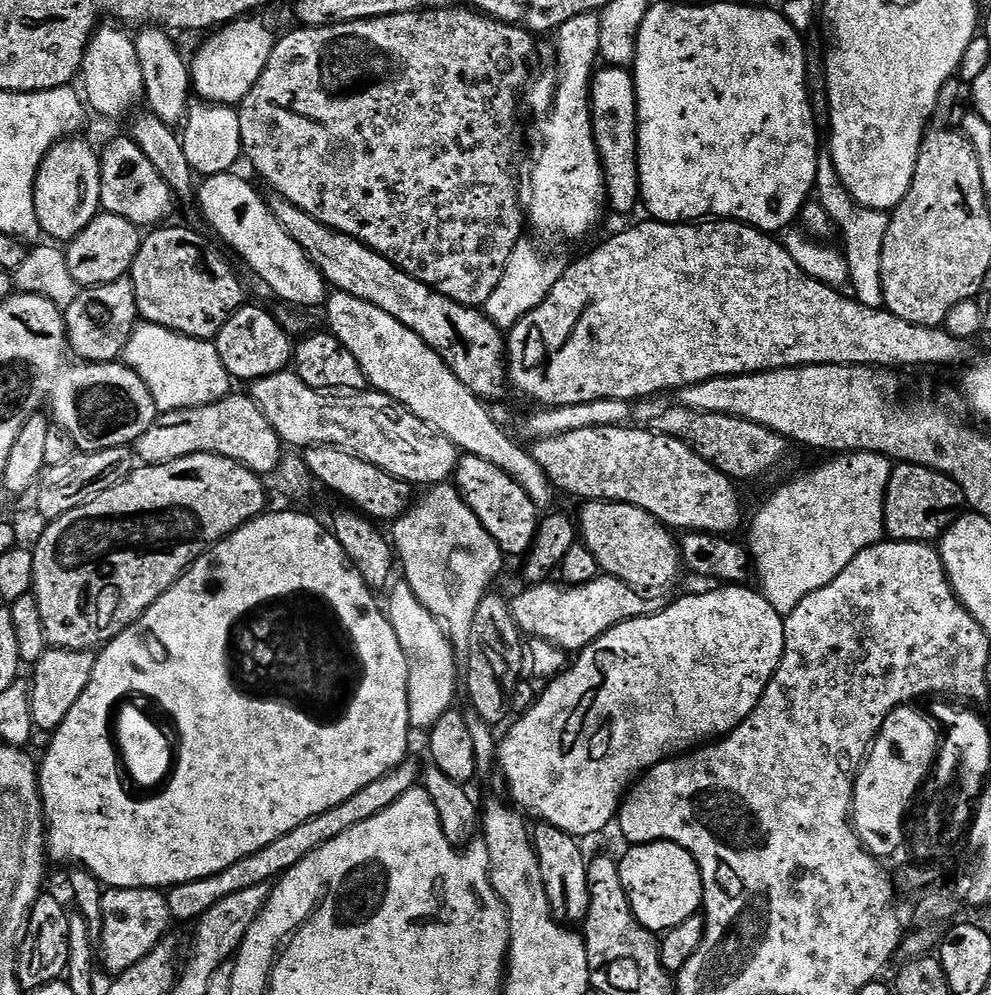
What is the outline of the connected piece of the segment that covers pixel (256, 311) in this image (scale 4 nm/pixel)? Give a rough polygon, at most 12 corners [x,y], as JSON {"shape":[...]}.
{"shape":[[240,309],[215,345],[233,381],[285,371],[294,344],[275,315]]}

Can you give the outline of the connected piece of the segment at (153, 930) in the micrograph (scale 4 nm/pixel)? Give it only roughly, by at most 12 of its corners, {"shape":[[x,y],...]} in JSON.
{"shape":[[155,888],[103,891],[100,942],[112,976],[137,965],[172,926]]}

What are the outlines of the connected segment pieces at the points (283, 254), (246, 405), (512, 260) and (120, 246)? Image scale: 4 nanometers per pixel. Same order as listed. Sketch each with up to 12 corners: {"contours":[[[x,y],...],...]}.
{"contours":[[[232,172],[199,185],[204,220],[288,304],[330,288]],[[251,395],[157,415],[141,465],[209,452],[275,473],[282,441]],[[522,236],[484,305],[501,331],[547,298],[565,261]],[[101,211],[67,245],[81,289],[125,279],[142,232]]]}

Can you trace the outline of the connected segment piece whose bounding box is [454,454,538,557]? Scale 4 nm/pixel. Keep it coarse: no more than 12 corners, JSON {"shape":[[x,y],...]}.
{"shape":[[461,455],[460,497],[509,556],[533,547],[538,511],[493,462]]}

